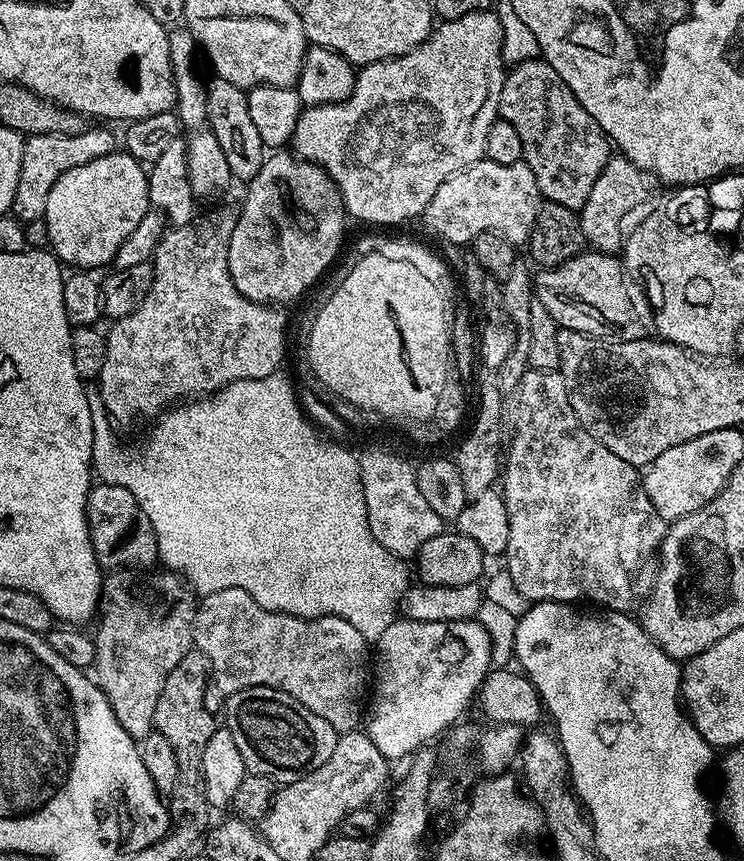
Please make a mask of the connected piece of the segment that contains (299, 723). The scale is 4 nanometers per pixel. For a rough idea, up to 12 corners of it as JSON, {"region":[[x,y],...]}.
{"region":[[282,690],[223,702],[253,776],[283,786],[334,753],[334,726]]}

